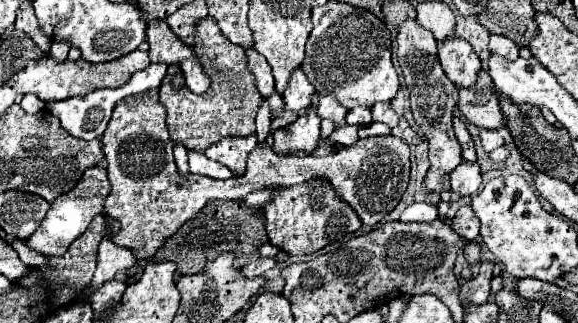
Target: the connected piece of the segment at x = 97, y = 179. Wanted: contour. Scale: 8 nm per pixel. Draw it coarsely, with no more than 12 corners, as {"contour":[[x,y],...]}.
{"contour":[[88,167],[50,205],[26,239],[42,255],[64,255],[102,213],[106,167]]}

